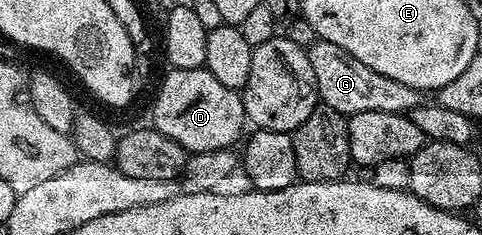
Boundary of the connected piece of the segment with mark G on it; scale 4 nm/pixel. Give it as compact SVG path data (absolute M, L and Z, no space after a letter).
M318 40L308 50L311 67L315 70L315 83L320 104L333 107L344 115L362 113L363 111L383 111L384 113L408 114L415 107L423 104L422 90L407 87L407 83L399 83L395 79L387 79L387 75L379 75L379 71L371 71L367 63L359 63L355 55L343 51L343 47L335 47L335 43Z

